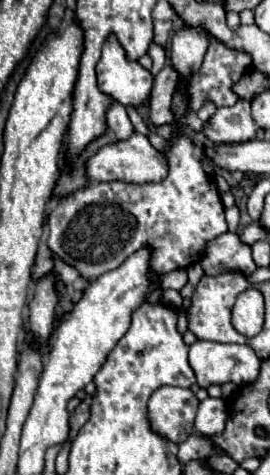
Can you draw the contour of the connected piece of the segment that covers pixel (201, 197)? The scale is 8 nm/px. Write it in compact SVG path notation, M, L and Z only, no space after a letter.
M183 27L171 39L171 65L179 73L179 87L173 95L173 107L171 107L175 121L171 123L169 149L163 151L163 155L167 159L167 167L169 167L167 177L159 183L141 183L141 185L123 183L123 181L109 181L109 183L95 183L95 185L89 183L87 187L63 197L59 201L59 205L55 207L55 211L49 215L49 219L47 219L47 227L49 227L47 245L49 245L49 249L61 261L75 267L83 279L95 281L103 273L117 269L131 253L139 251L141 247L149 247L151 249L151 255L149 255L151 279L159 281L163 275L175 271L175 269L187 269L187 267L199 263L203 257L205 245L211 239L215 239L227 231L223 203L221 203L215 179L205 173L199 155L195 155L195 145L193 145L191 137L183 135L183 131L181 131L181 121L185 121L185 117L189 113L189 97L185 93L185 87L187 87L189 77L201 67L207 45L209 45L209 35L203 29Z

